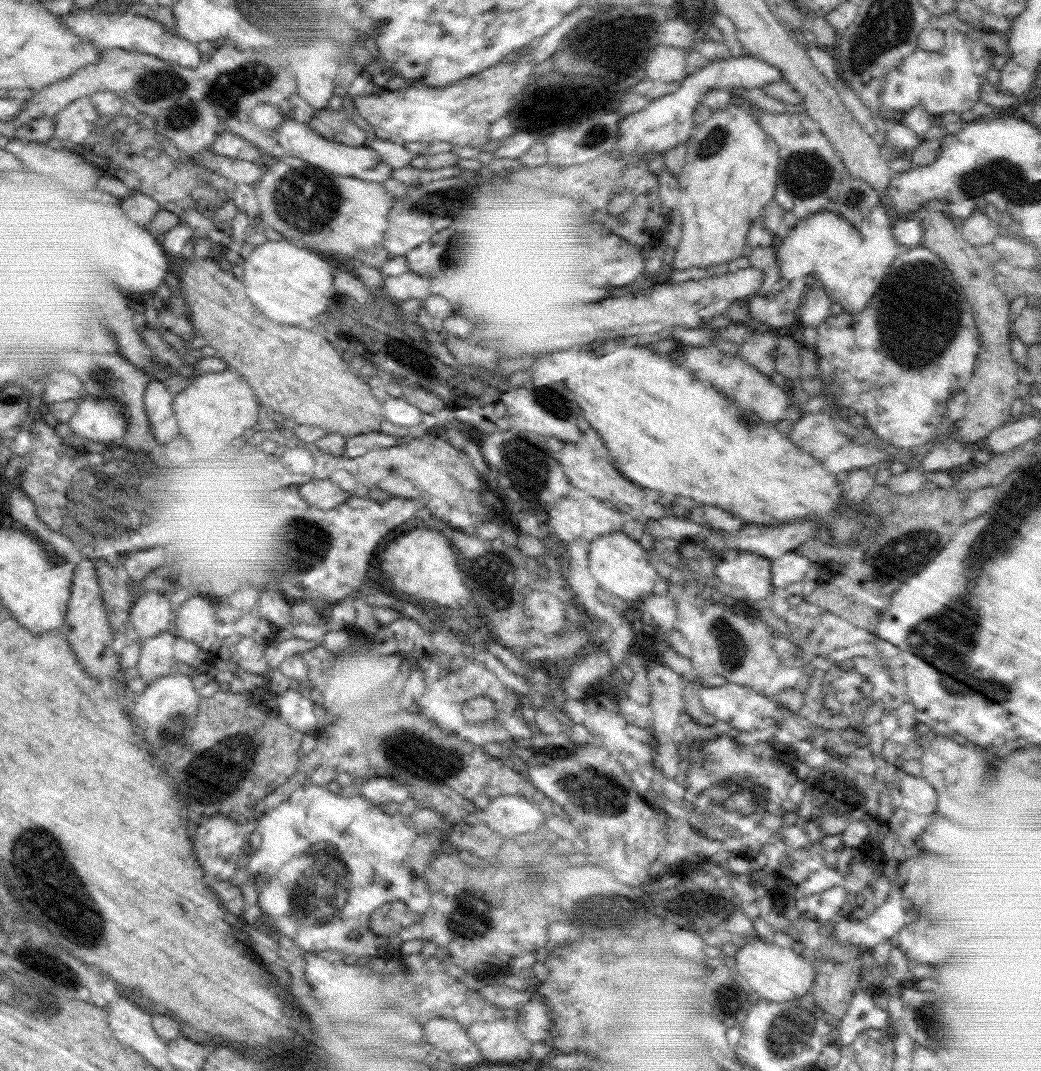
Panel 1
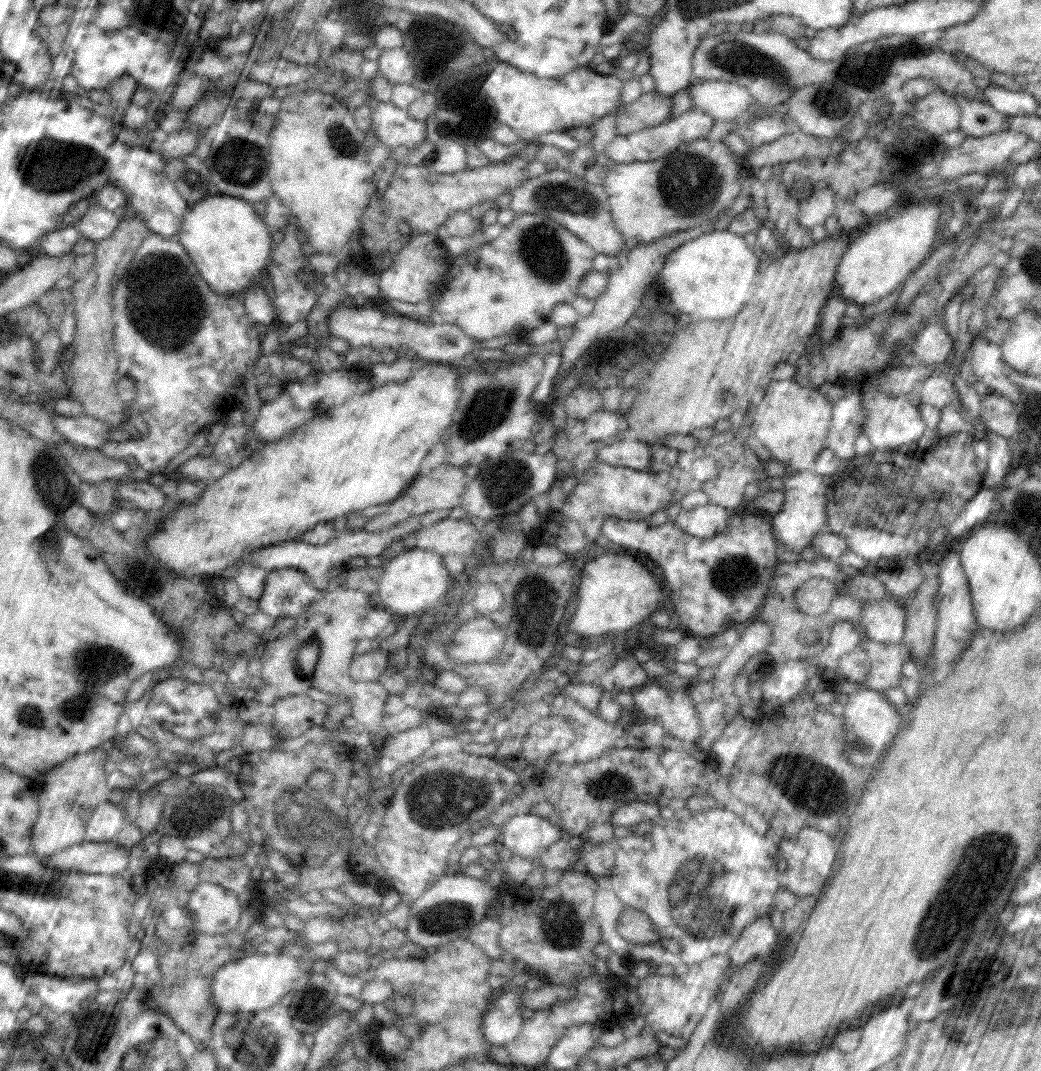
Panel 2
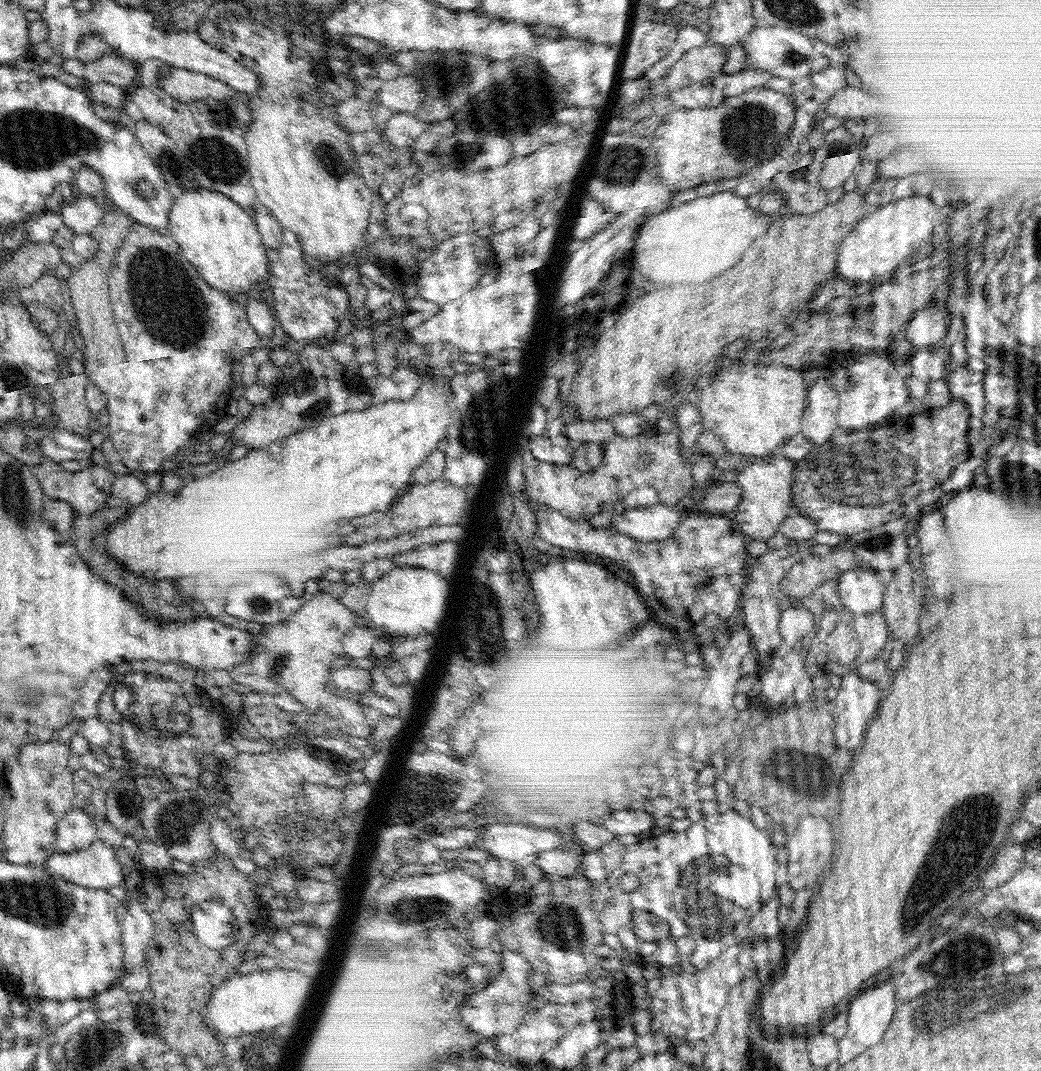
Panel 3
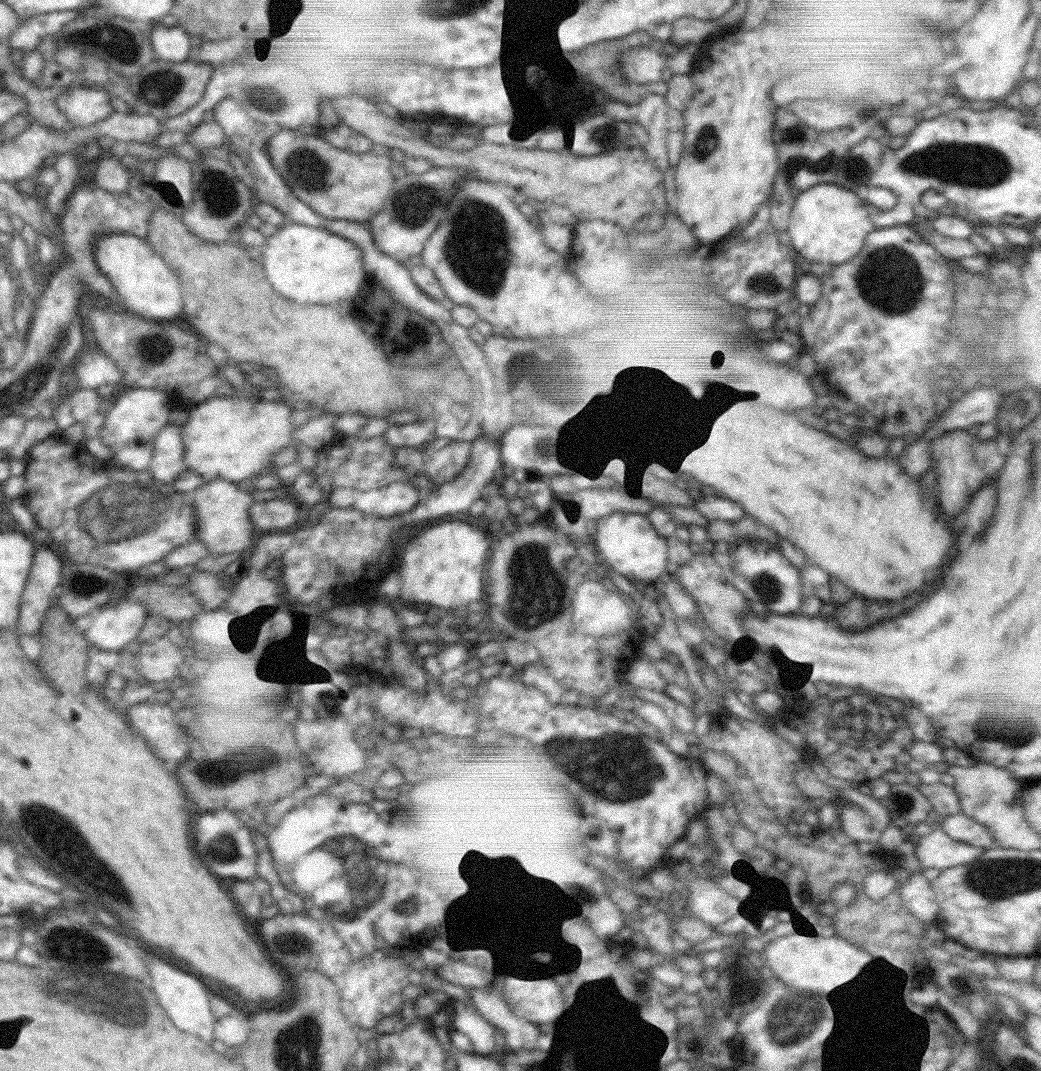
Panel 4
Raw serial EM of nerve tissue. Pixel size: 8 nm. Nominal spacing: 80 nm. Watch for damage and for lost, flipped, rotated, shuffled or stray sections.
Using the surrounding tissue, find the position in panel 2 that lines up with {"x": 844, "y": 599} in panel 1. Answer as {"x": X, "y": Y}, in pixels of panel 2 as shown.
{"x": 196, "y": 620}

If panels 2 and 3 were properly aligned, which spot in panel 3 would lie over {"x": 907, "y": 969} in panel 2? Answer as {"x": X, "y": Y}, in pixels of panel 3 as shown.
{"x": 889, "y": 955}

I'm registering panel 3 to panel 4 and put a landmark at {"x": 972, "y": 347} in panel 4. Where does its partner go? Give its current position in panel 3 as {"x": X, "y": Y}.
{"x": 71, "y": 387}

